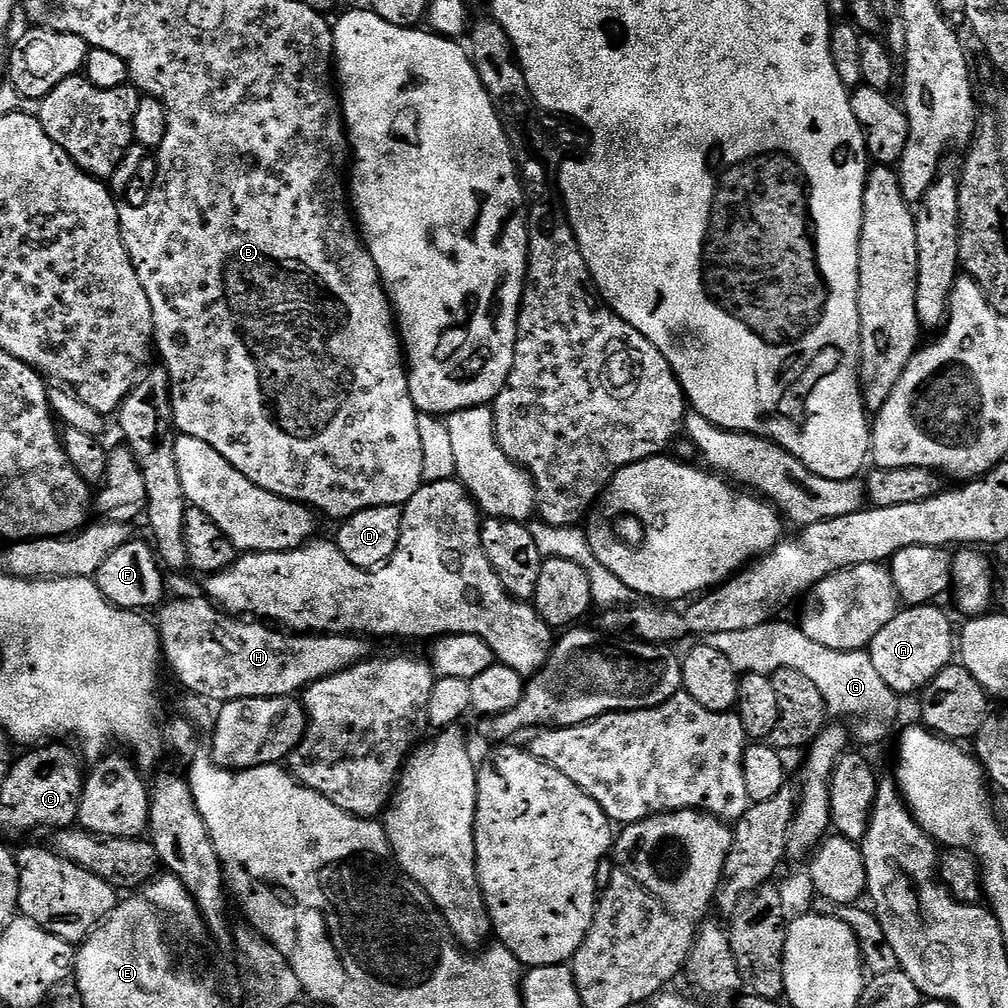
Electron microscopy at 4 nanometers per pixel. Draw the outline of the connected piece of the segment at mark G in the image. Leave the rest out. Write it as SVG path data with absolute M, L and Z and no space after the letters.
M771 620L746 631L708 635L702 642L721 651L739 676L745 672L771 676L779 669L797 670L817 687L831 717L838 720L863 718L856 732L854 730L855 739L857 736L864 744L876 744L884 739L900 714L901 697L879 677L868 652L831 650L819 645L801 627L778 621Z

